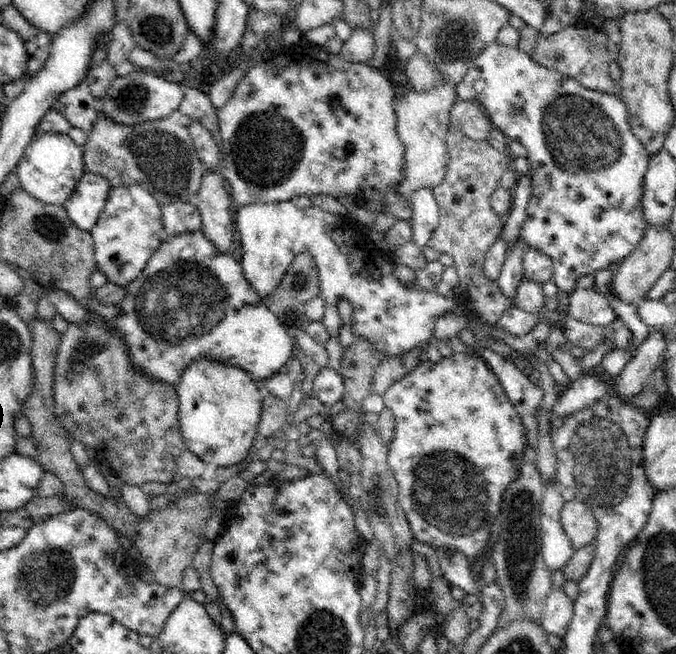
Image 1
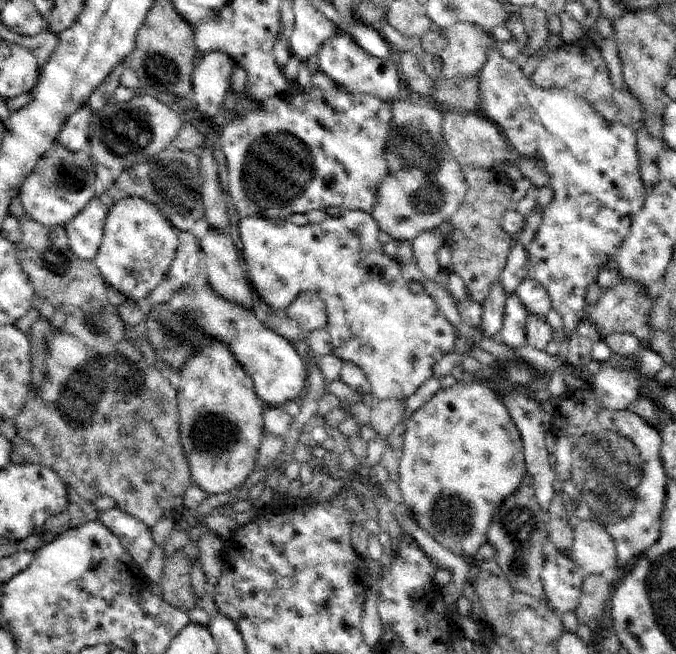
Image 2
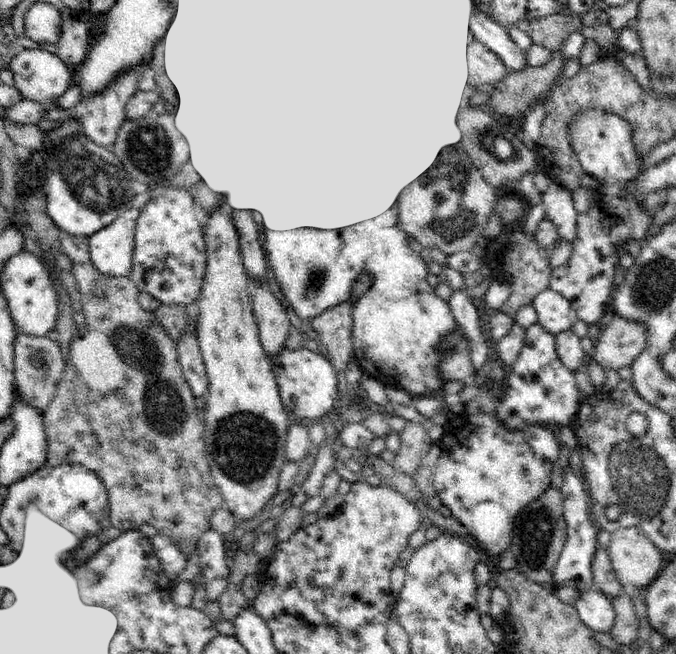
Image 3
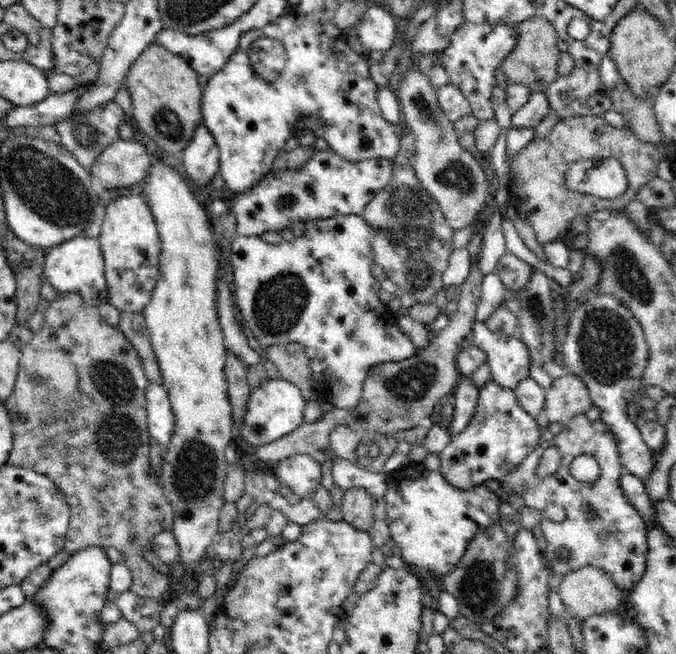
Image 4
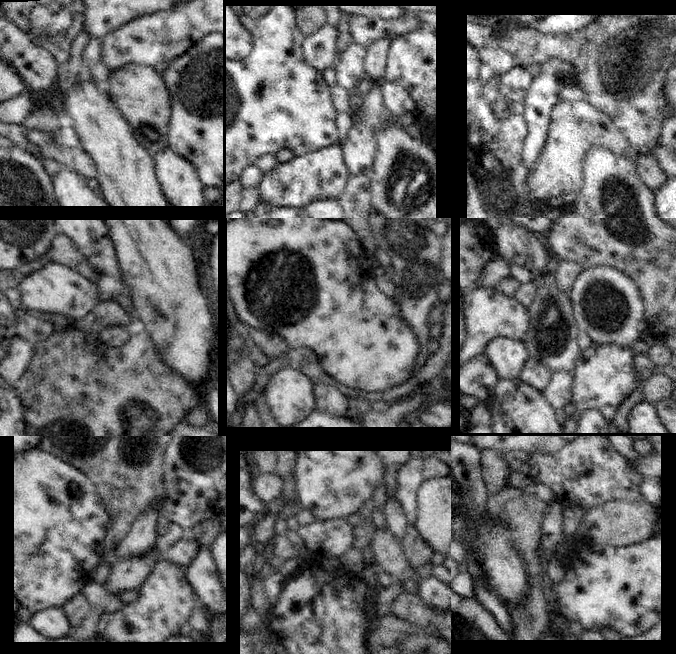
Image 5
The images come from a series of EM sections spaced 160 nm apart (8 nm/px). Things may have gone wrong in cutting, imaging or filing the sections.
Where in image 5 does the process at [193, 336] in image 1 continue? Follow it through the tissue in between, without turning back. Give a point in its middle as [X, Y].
[291, 394]

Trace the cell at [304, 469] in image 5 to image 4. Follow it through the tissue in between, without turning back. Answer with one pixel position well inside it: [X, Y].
[302, 474]

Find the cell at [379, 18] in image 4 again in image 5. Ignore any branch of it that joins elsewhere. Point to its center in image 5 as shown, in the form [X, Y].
[320, 50]

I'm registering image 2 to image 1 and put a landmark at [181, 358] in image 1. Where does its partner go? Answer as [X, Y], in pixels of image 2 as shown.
[186, 385]

